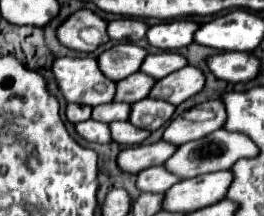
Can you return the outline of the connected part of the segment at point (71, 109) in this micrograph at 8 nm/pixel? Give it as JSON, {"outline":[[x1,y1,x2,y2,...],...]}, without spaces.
{"outline":[[68,104,66,106,66,118,72,124,82,122,82,120,88,120,90,118,90,112,92,112,92,108,90,106,82,106,82,104]]}

